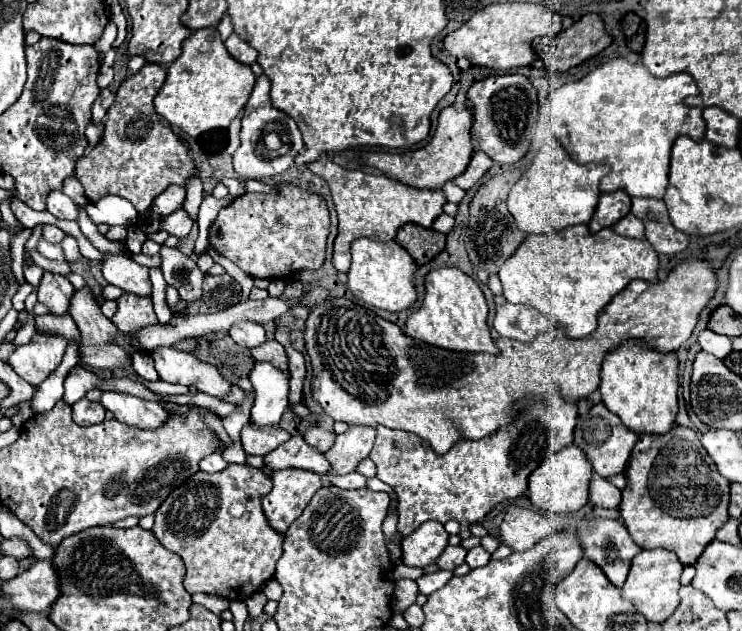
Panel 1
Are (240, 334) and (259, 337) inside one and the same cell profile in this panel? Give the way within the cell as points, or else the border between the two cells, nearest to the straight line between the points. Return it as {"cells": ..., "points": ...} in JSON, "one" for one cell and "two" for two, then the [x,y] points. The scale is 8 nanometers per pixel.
{"cells":"one","points":[[250,338]]}

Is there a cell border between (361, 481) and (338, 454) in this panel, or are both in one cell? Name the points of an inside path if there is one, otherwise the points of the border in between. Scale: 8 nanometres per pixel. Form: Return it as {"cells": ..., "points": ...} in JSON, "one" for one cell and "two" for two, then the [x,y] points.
{"cells":"two","points":[[326,479],[328,479],[330,476],[345,476],[356,470]]}

